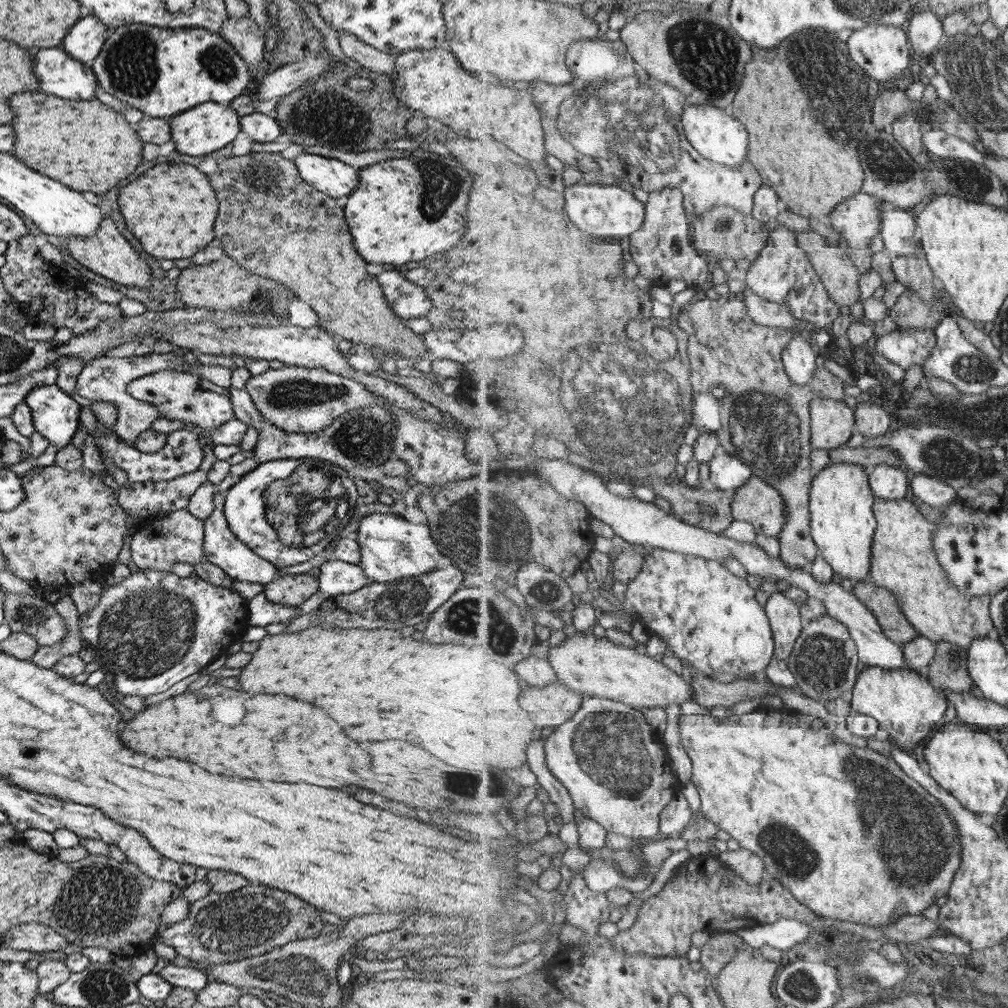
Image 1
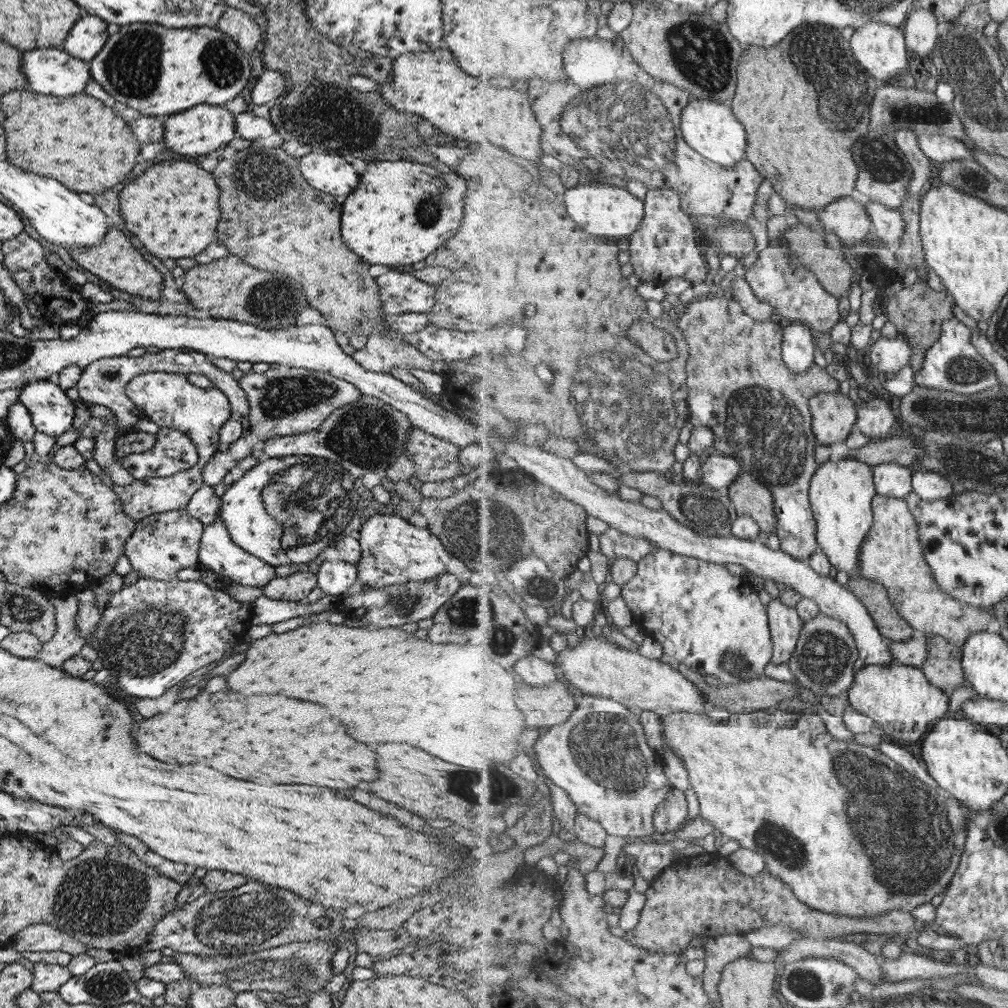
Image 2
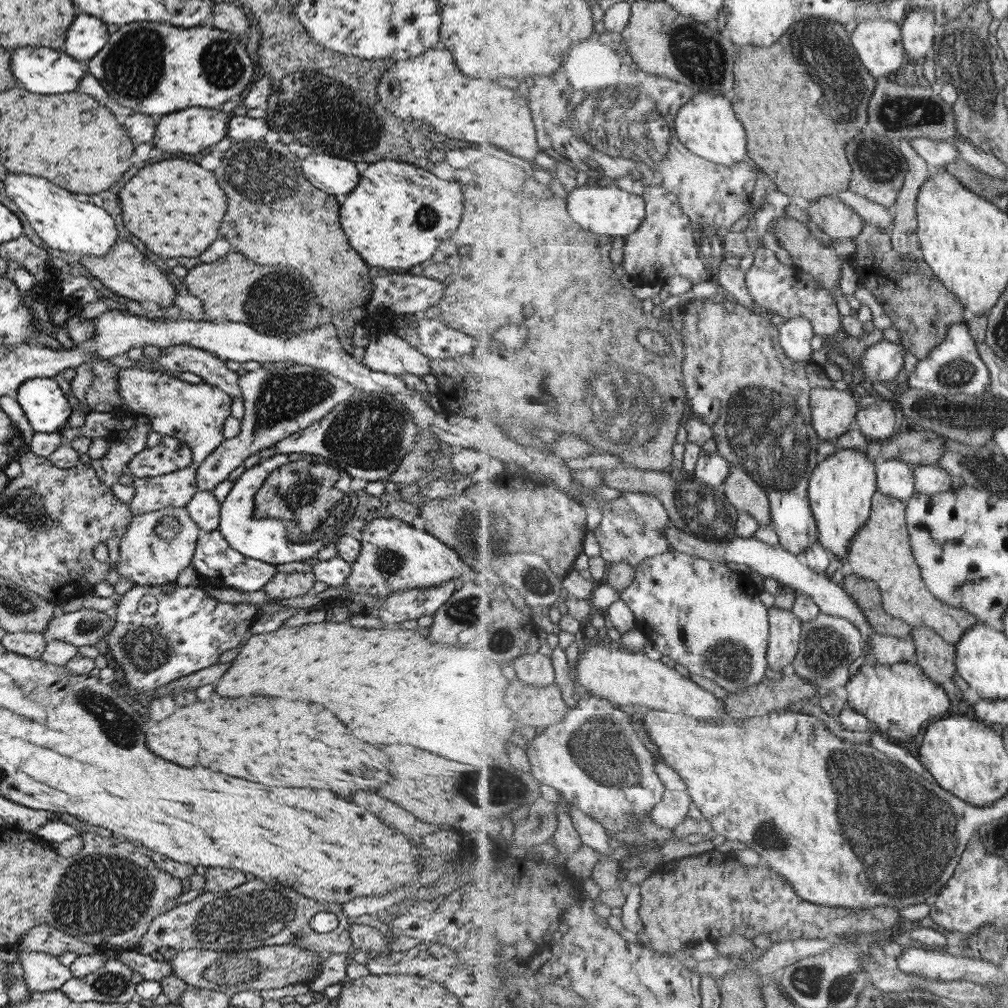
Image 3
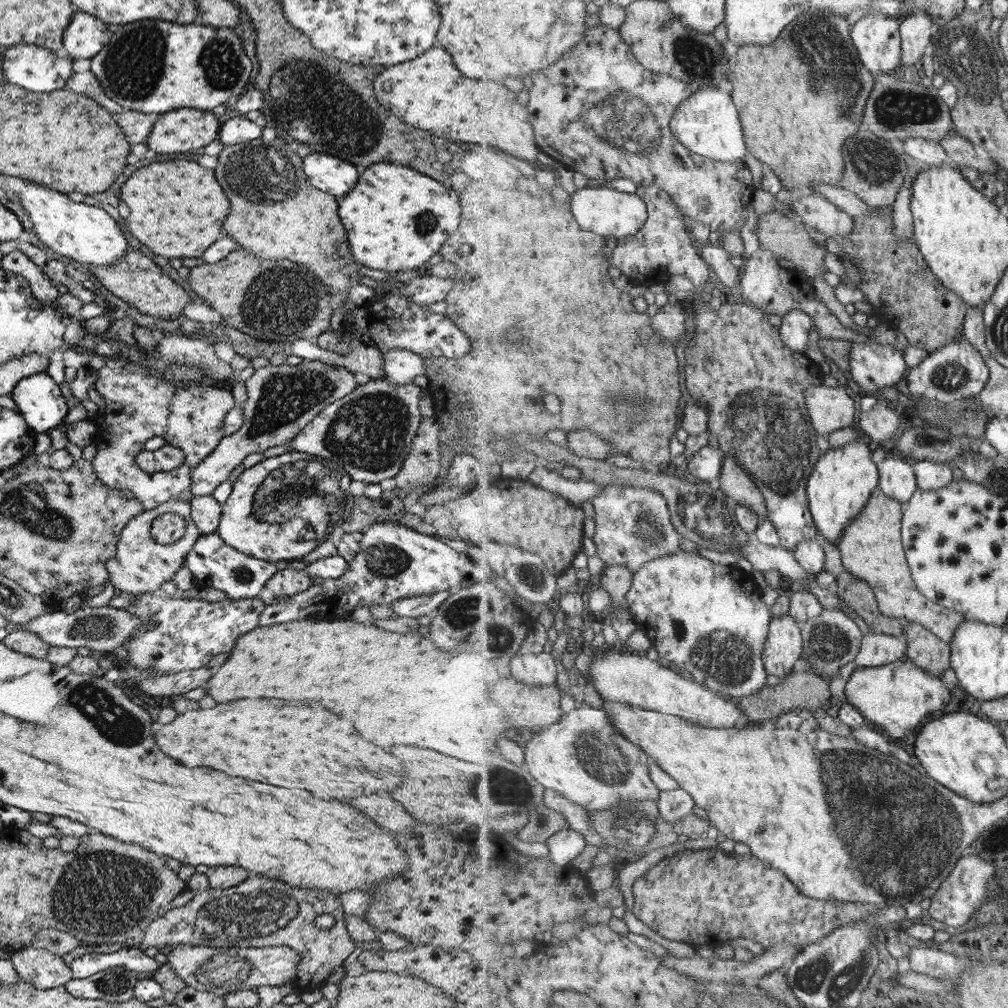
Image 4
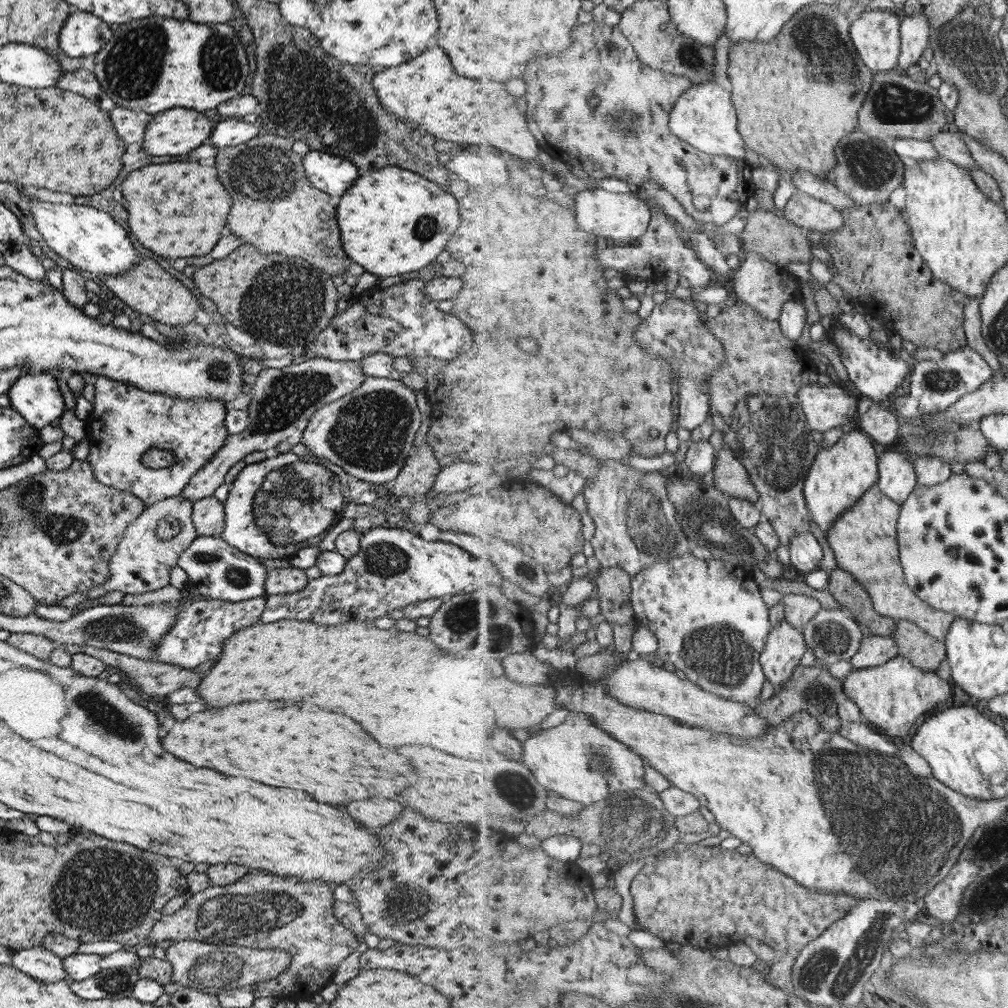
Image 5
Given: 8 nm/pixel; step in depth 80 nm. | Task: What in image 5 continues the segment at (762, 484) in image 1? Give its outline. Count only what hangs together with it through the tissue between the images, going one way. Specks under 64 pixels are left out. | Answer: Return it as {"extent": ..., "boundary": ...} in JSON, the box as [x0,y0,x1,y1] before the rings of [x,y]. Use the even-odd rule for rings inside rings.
{"extent":[713,446,760,505],"boundary":[[[723,446],[717,453],[713,474],[713,486],[721,492],[760,505],[760,494],[751,480],[750,472],[733,450]]]}

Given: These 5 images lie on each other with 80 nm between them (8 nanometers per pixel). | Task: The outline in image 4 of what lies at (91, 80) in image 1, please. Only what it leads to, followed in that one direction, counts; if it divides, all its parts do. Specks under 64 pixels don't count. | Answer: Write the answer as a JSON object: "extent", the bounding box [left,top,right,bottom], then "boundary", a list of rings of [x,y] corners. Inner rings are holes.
{"extent":[3,46,73,92],"boundary":[[[11,46],[3,52],[3,76],[5,82],[12,85],[19,86],[21,89],[25,89],[31,92],[49,92],[60,88],[64,88],[66,80],[72,76],[73,69],[71,69],[73,59],[69,59],[62,53],[55,54],[54,51],[47,50],[46,48],[37,46]]]}

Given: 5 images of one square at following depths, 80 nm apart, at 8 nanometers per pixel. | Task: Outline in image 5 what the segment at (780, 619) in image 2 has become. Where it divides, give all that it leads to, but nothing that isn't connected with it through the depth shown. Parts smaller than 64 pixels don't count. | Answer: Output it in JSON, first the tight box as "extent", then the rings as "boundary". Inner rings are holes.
{"extent":[761,619,807,689],"boundary":[[[786,619],[771,629],[761,662],[766,678],[775,689],[780,689],[792,679],[807,648],[803,630],[795,628]]]}

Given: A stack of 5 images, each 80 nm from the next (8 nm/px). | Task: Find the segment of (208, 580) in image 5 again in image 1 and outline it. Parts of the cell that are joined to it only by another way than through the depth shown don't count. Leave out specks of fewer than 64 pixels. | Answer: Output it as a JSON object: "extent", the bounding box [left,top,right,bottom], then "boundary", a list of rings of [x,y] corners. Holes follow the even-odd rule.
{"extent":[202,492,277,586],"boundary":[[[219,492],[213,494],[212,513],[209,518],[204,520],[202,544],[204,559],[218,566],[229,578],[233,578],[233,582],[239,586],[247,583],[268,584],[277,576],[277,569],[270,562],[259,558],[257,554],[251,552],[247,546],[233,536],[222,513],[224,497],[225,495],[221,496]]]}

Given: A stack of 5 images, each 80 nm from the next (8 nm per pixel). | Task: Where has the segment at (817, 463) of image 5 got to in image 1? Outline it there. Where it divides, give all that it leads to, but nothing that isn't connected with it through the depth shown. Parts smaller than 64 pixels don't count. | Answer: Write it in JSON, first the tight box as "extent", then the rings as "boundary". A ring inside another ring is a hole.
{"extent":[810,463,878,584],"boundary":[[[829,463],[814,476],[810,490],[811,534],[814,541],[834,571],[854,584],[870,580],[872,546],[878,527],[874,513],[877,497],[870,485],[870,473],[859,463]]]}

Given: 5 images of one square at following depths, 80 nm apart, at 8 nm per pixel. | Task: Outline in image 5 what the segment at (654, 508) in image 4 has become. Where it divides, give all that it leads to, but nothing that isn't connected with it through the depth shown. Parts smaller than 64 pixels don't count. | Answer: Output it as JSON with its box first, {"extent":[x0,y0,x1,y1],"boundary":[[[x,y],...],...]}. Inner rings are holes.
{"extent":[583,459,691,577],"boundary":[[[605,459],[598,475],[586,480],[583,495],[586,510],[595,526],[595,534],[589,541],[593,546],[594,556],[603,568],[619,567],[634,577],[648,566],[688,554],[691,538],[686,535],[682,524],[678,521],[678,512],[667,487],[668,480],[669,478],[663,476],[660,471],[645,472],[633,469],[618,459]]]}

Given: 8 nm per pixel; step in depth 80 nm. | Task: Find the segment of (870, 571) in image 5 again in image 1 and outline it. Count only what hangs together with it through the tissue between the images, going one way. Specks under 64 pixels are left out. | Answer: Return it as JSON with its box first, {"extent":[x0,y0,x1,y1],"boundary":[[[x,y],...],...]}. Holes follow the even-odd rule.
{"extent":[870,498,997,649],"boundary":[[[877,498],[874,502],[874,513],[878,519],[878,527],[872,546],[870,580],[895,594],[902,611],[918,630],[919,635],[925,635],[937,643],[947,641],[968,649],[976,638],[987,636],[993,628],[997,628],[990,611],[992,597],[967,595],[953,585],[937,560],[932,541],[936,525],[929,522],[911,500]]]}

